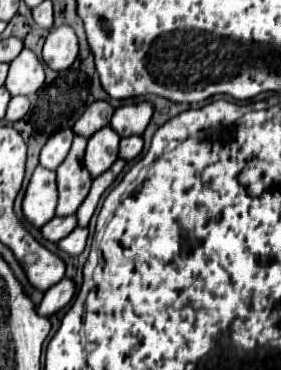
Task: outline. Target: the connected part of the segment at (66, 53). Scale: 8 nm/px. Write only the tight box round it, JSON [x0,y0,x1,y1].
[43,26,79,70]

